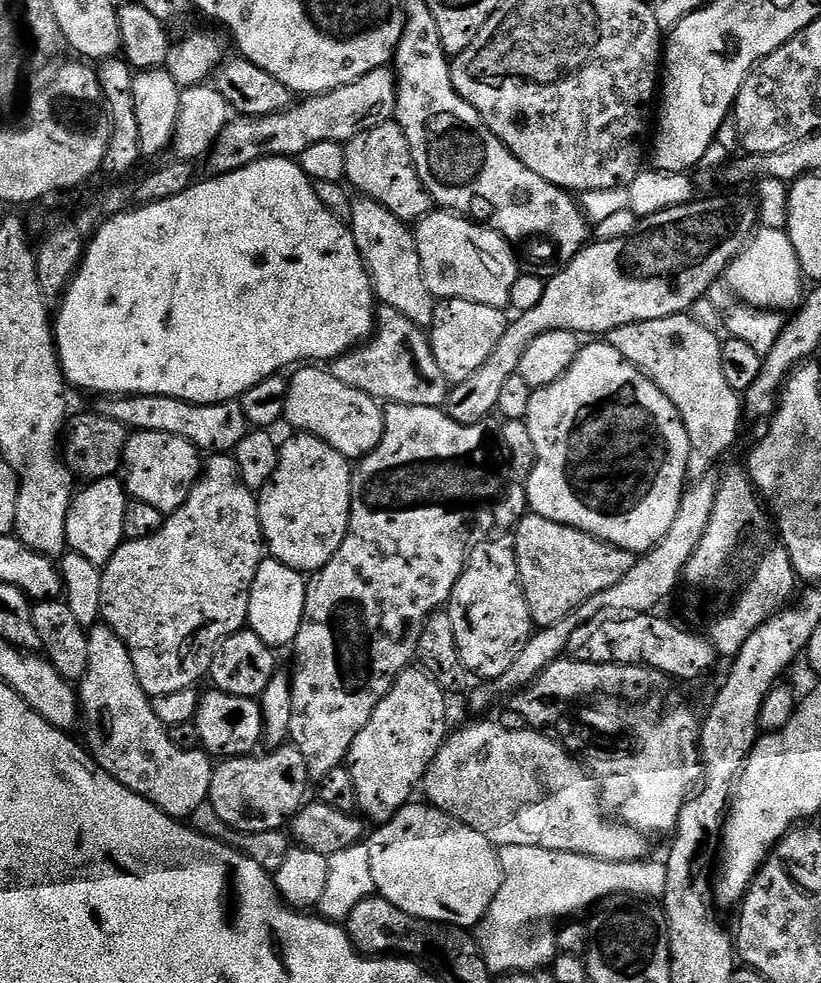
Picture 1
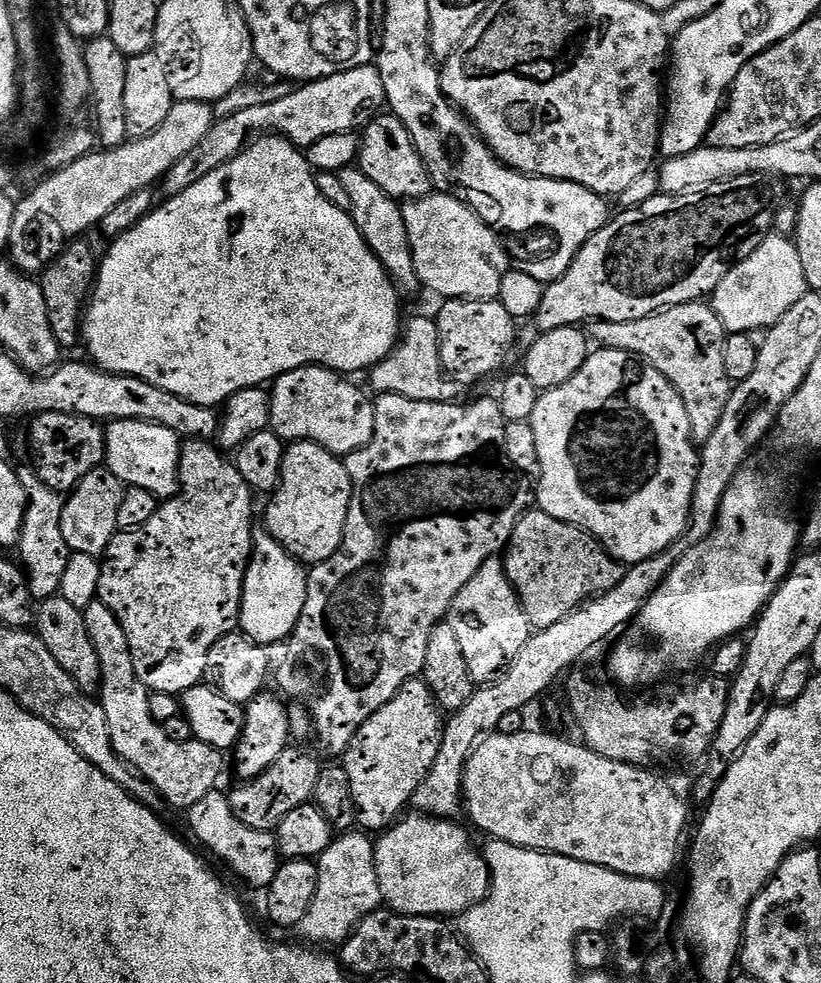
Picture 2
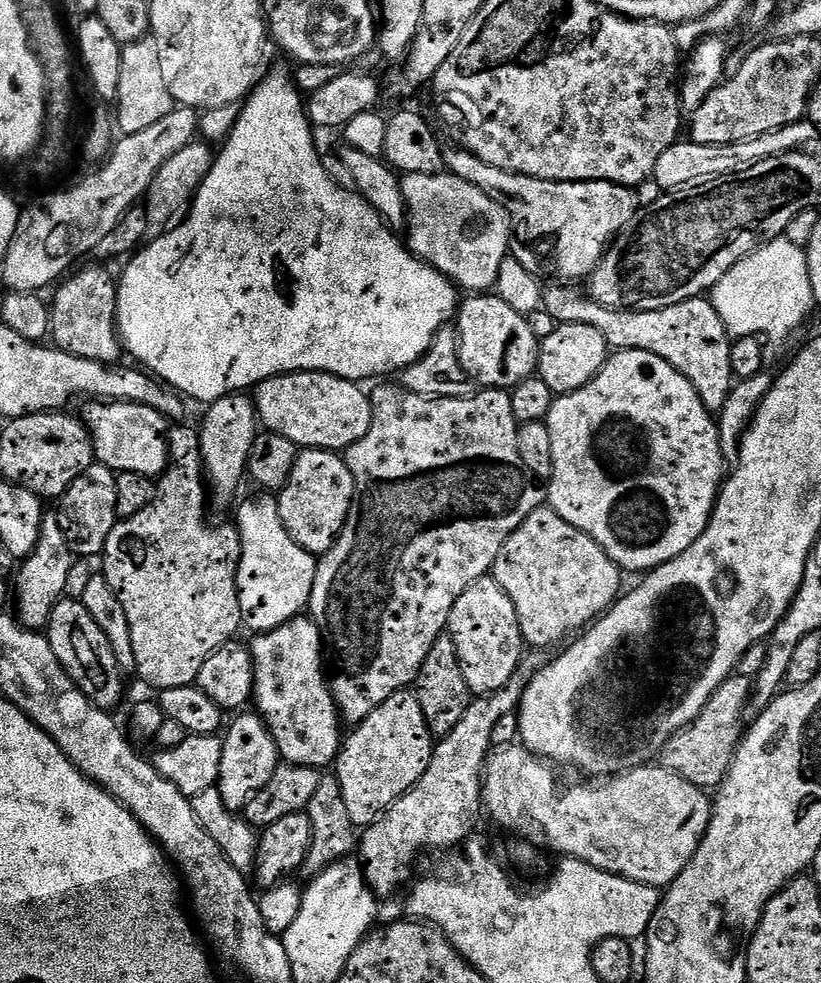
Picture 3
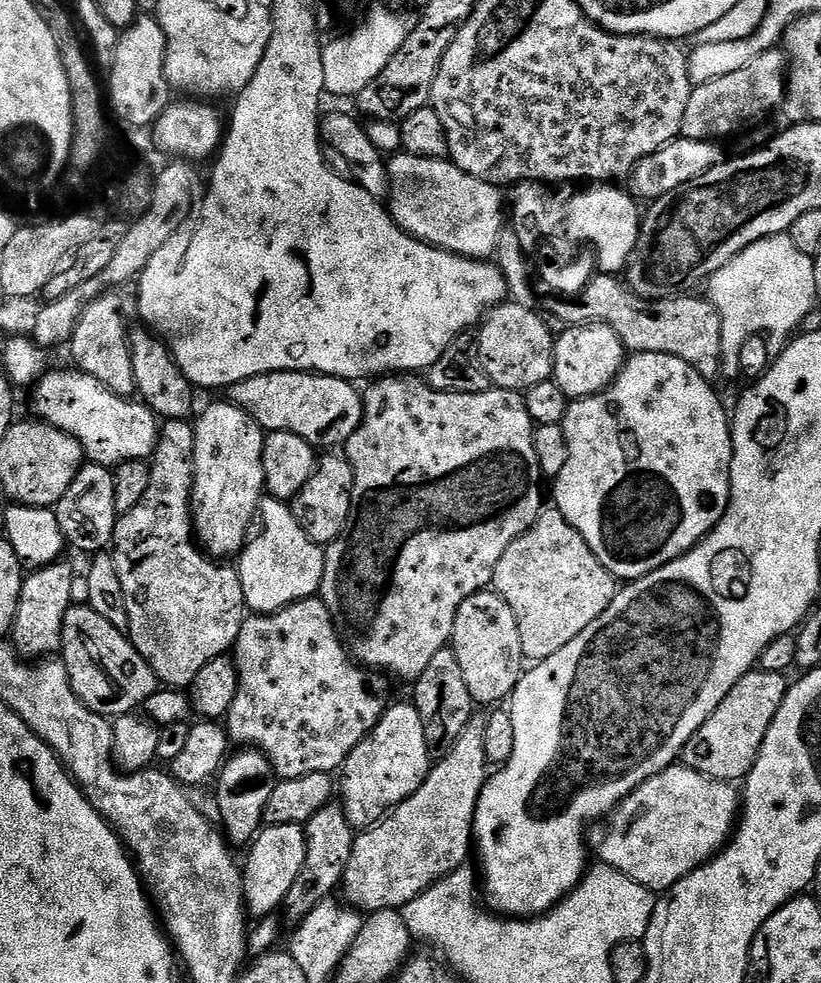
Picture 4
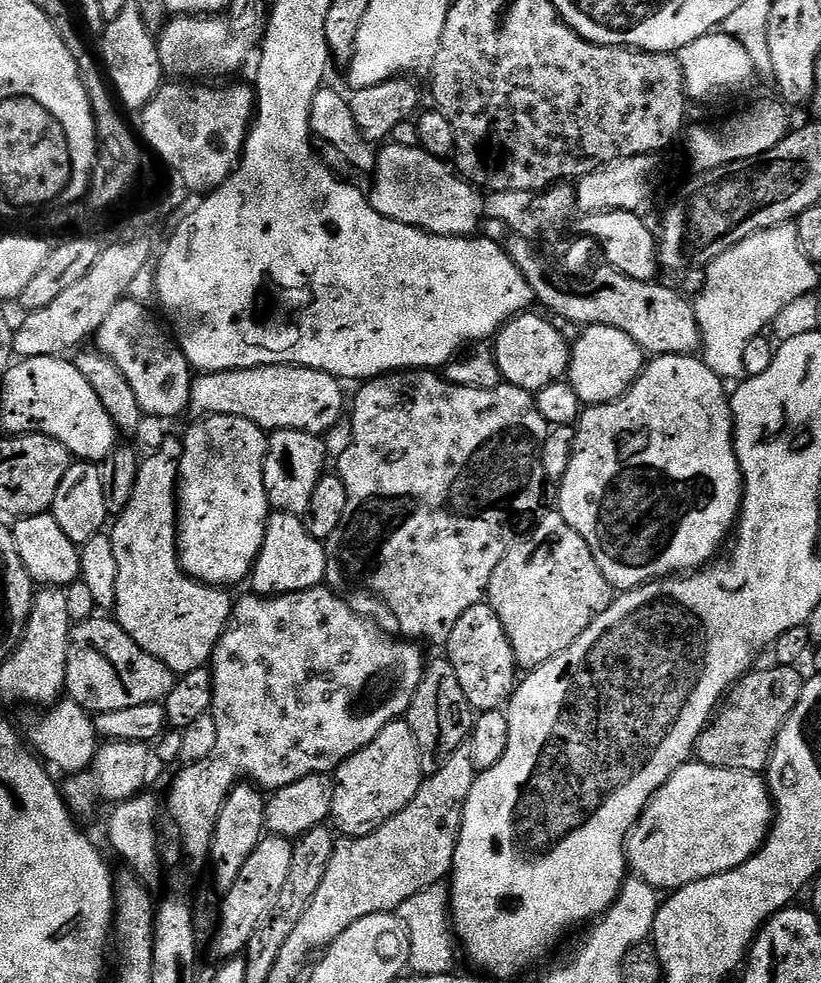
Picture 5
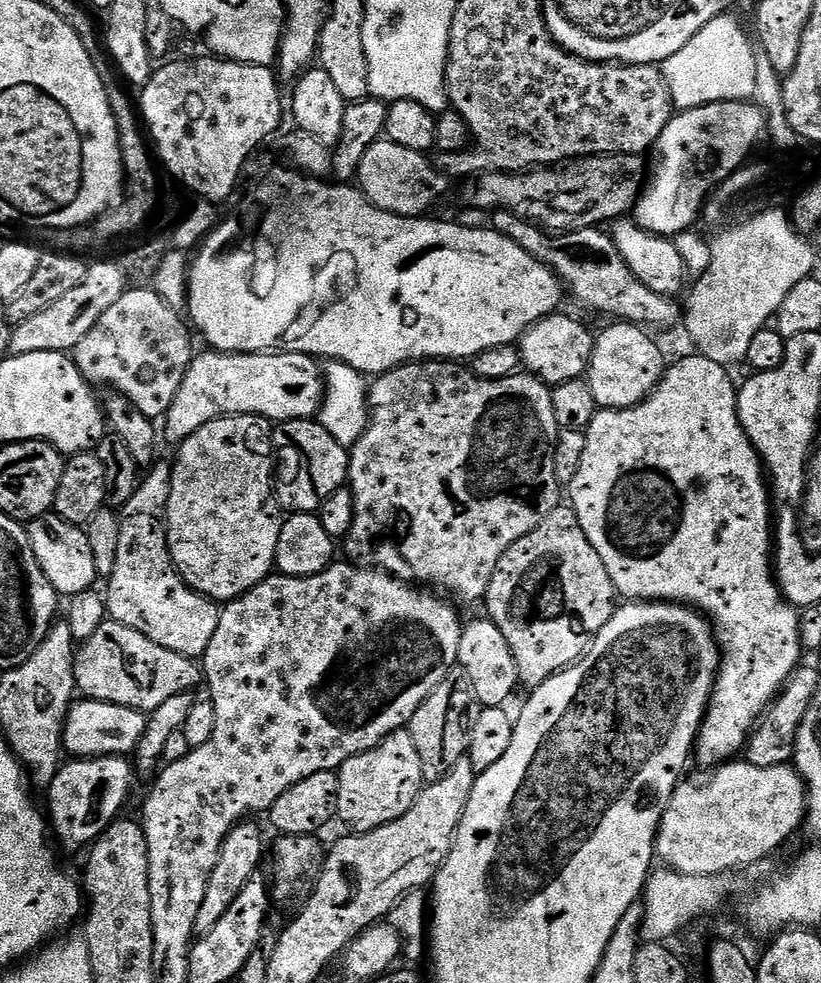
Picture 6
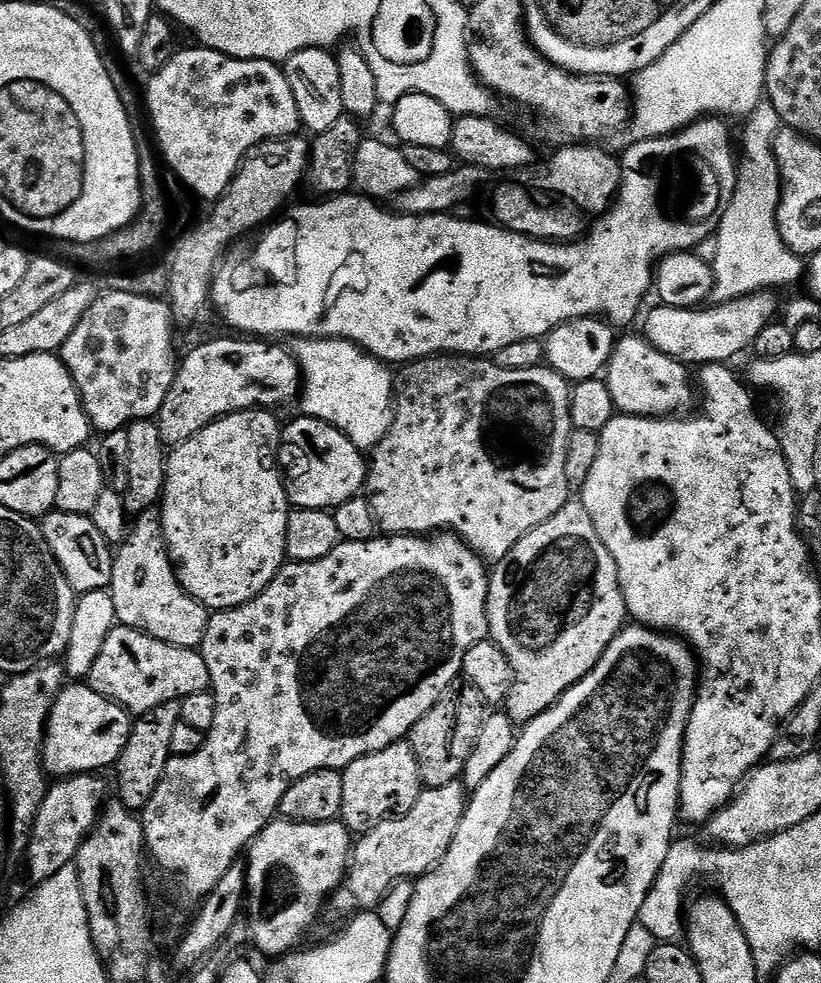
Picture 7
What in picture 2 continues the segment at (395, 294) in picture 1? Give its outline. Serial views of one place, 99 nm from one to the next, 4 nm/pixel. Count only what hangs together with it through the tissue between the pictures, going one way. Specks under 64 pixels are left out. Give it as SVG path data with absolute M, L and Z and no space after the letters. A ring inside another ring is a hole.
M358 166L341 169L338 179L340 192L348 198L352 221L358 226L362 238L366 238L370 250L374 250L378 262L382 262L393 284L405 293L421 291L422 285L414 268L414 254L410 250L410 238L406 234L403 207L393 196L388 196L382 186L370 182L370 178L366 178Z

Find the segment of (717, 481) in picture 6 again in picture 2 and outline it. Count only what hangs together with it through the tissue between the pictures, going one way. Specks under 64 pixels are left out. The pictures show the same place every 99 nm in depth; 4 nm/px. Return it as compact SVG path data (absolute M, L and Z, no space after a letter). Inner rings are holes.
M597 347L589 355L587 362L566 382L557 388L551 388L549 392L543 393L534 410L531 421L534 426L534 438L538 441L538 462L540 463L540 474L538 483L540 489L534 492L534 500L538 503L539 511L550 514L550 518L558 518L567 524L573 524L583 532L589 532L593 538L600 541L600 545L607 550L614 559L625 566L631 566L638 562L646 562L650 558L660 556L663 552L673 547L676 539L683 537L688 530L688 519L692 517L692 495L700 469L700 454L697 441L692 438L692 427L690 426L690 414L686 410L686 402L674 390L672 383L658 371L650 366L645 360L638 356L631 356L628 352L614 350L613 348Z

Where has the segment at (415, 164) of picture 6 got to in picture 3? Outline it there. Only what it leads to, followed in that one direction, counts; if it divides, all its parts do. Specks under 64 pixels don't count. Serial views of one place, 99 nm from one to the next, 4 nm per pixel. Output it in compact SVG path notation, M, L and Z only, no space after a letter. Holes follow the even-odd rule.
M447 171L435 172L434 174L407 174L401 179L402 194L404 195L404 207L406 209L406 247L409 252L416 255L419 260L425 260L431 268L438 269L444 276L448 277L457 289L463 290L468 294L484 294L489 290L495 289L498 272L502 267L504 259L510 256L508 250L508 236L510 240L510 217L504 210L504 205L499 200L492 200L480 188L474 187L470 182L462 178L453 176Z

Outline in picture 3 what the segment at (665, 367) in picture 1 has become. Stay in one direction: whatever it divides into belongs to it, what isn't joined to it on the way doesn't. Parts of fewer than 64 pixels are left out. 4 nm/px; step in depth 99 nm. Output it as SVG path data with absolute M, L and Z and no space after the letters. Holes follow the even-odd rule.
M571 287L543 289L543 311L553 316L553 321L561 324L585 324L602 330L609 349L646 350L650 354L658 354L674 370L684 373L694 390L702 398L709 412L719 413L721 406L734 387L734 377L730 366L730 350L732 340L724 328L718 310L708 298L697 298L678 302L674 306L666 306L662 310L646 310L630 312L618 308L607 308L587 295L579 296L571 292Z

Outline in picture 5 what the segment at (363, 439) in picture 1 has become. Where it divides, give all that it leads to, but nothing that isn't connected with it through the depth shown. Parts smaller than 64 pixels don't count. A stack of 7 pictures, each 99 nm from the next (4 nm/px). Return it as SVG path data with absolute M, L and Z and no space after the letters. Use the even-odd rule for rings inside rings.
M271 364L261 368L239 368L225 372L205 372L192 381L188 407L196 418L237 416L265 430L285 428L323 437L346 416L346 400L337 377L313 368Z

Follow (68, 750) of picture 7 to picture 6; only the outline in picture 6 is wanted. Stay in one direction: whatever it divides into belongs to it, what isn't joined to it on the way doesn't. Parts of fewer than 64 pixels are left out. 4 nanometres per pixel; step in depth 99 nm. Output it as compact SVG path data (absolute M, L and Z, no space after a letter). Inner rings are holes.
M77 699L68 709L68 717L64 720L64 752L72 758L127 757L135 753L149 723L149 717L136 708L118 706L101 700Z

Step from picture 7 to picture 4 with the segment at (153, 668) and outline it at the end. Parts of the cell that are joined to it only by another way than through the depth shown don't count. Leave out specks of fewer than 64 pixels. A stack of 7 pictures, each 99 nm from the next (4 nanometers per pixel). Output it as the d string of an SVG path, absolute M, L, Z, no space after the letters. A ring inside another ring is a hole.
M87 606L68 609L62 626L62 659L76 697L92 712L105 718L135 713L158 691L154 670L138 654L131 639L102 614Z

